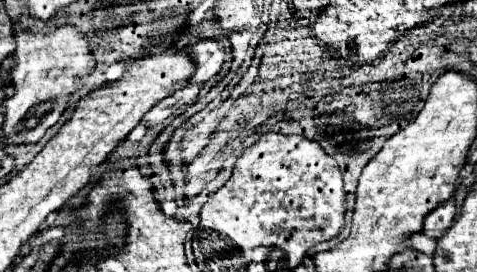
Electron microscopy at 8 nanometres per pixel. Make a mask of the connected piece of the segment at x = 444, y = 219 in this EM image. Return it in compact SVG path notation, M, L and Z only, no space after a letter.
M449 199L447 203L439 205L431 215L427 215L425 219L425 225L423 225L423 233L427 237L433 237L433 239L439 239L453 223L455 219L455 201Z

